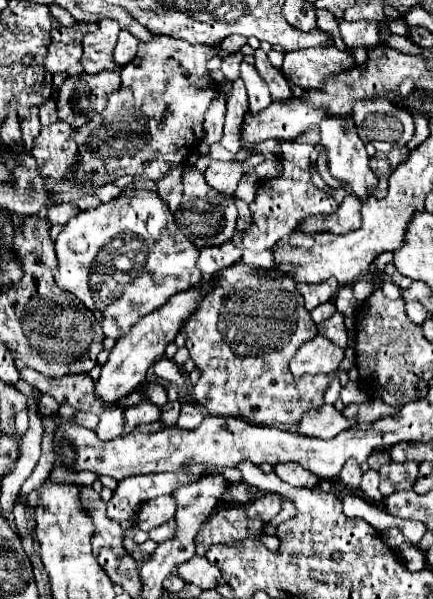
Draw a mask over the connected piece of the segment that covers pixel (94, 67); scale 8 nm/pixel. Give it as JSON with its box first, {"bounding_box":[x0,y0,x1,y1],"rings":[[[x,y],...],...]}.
{"bounding_box":[81,19,121,75],"rings":[[[103,19],[99,21],[99,29],[83,39],[81,65],[87,75],[97,75],[101,71],[121,73],[121,67],[113,59],[119,31],[121,27],[115,23],[115,19]]]}

